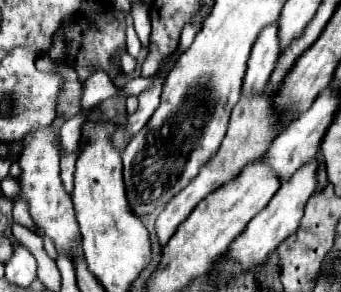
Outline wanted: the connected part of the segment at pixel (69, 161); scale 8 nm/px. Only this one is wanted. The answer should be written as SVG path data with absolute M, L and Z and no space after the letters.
M61 151L61 179L63 185L67 189L67 193L71 193L71 185L73 185L73 171L75 171L75 161L77 161L77 153L63 153Z

